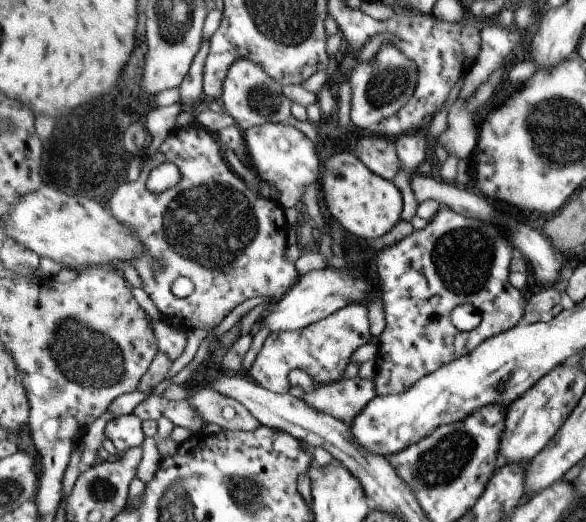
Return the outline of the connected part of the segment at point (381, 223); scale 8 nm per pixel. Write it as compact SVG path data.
M342 151L331 155L324 164L320 179L327 208L343 230L368 242L391 232L404 213L404 193L394 181L375 174L355 152Z

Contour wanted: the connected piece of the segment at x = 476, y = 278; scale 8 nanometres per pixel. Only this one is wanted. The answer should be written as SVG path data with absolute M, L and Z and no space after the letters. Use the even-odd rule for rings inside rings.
M443 207L426 227L423 229L417 229L416 231L414 230L410 235L407 235L398 243L386 246L379 252L377 256L377 266L380 285L382 287L381 298L386 314L386 327L383 335L380 337L381 344L375 358L377 372L373 379L377 382L377 395L403 394L403 392L407 392L411 386L417 385L417 382L420 382L421 378L436 373L437 370L441 369L441 366L449 365L451 362L454 362L459 358L472 354L473 350L477 349L477 346L488 341L489 338L497 336L497 334L505 333L507 330L512 330L517 325L524 322L528 300L525 300L525 296L523 296L524 290L518 290L515 286L511 286L511 282L509 282L509 276L511 276L509 266L511 266L511 262L513 262L513 249L515 249L515 247L508 239L508 231L495 228L491 221L477 221L475 219L470 219L465 215L459 214L456 210L450 209L449 207ZM464 304L475 305L482 316L481 324L477 326L475 330L469 332L459 330L452 321L452 314L455 308Z

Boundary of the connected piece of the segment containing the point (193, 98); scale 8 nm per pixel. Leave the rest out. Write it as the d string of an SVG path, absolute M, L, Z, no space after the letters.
M211 37L204 38L201 50L197 53L196 60L192 62L192 68L188 76L184 78L179 87L180 101L187 103L192 108L198 104L199 98L204 93L204 70L208 54L210 53L210 40Z

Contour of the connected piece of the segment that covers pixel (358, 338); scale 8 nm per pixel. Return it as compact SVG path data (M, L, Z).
M353 303L301 330L285 330L279 334L270 334L249 376L255 383L278 394L287 393L287 378L289 372L295 369L308 373L314 379L315 385L332 384L341 380L351 356L371 341L369 313L367 305Z

